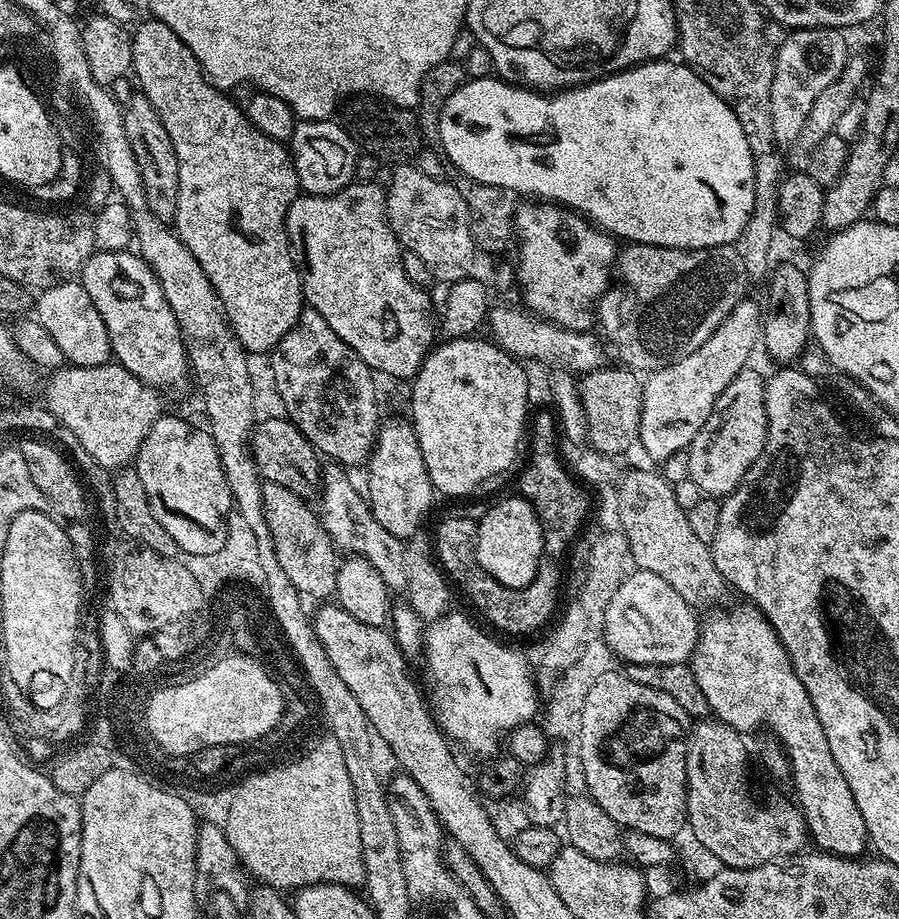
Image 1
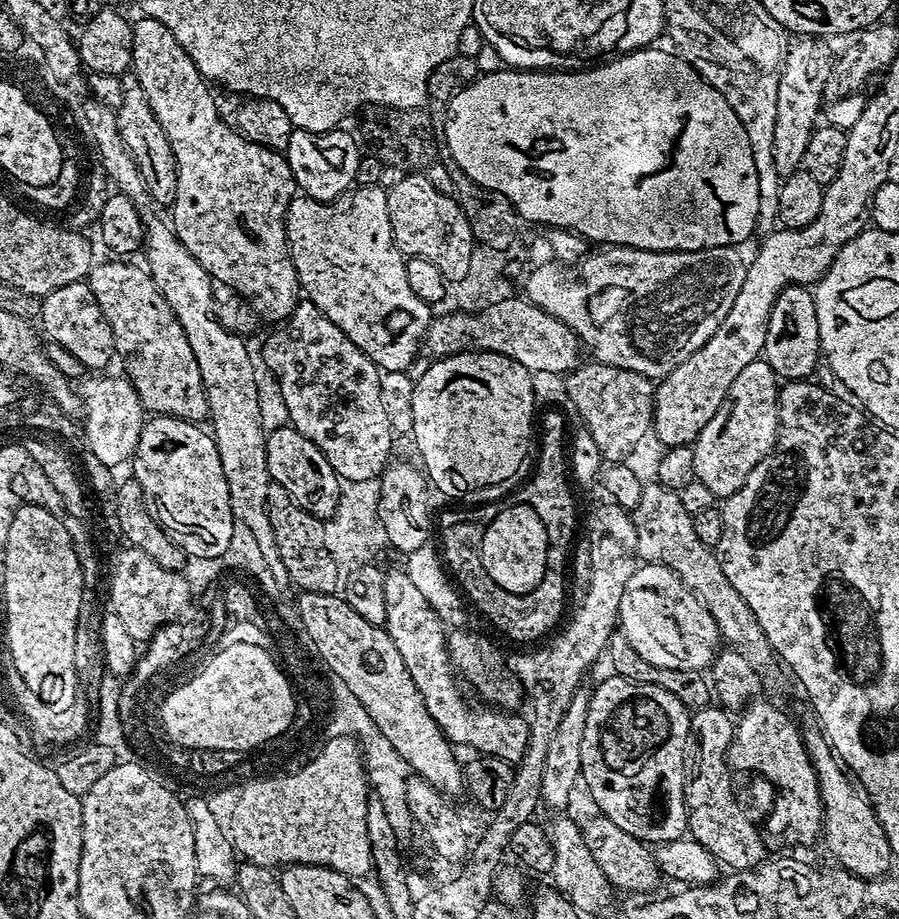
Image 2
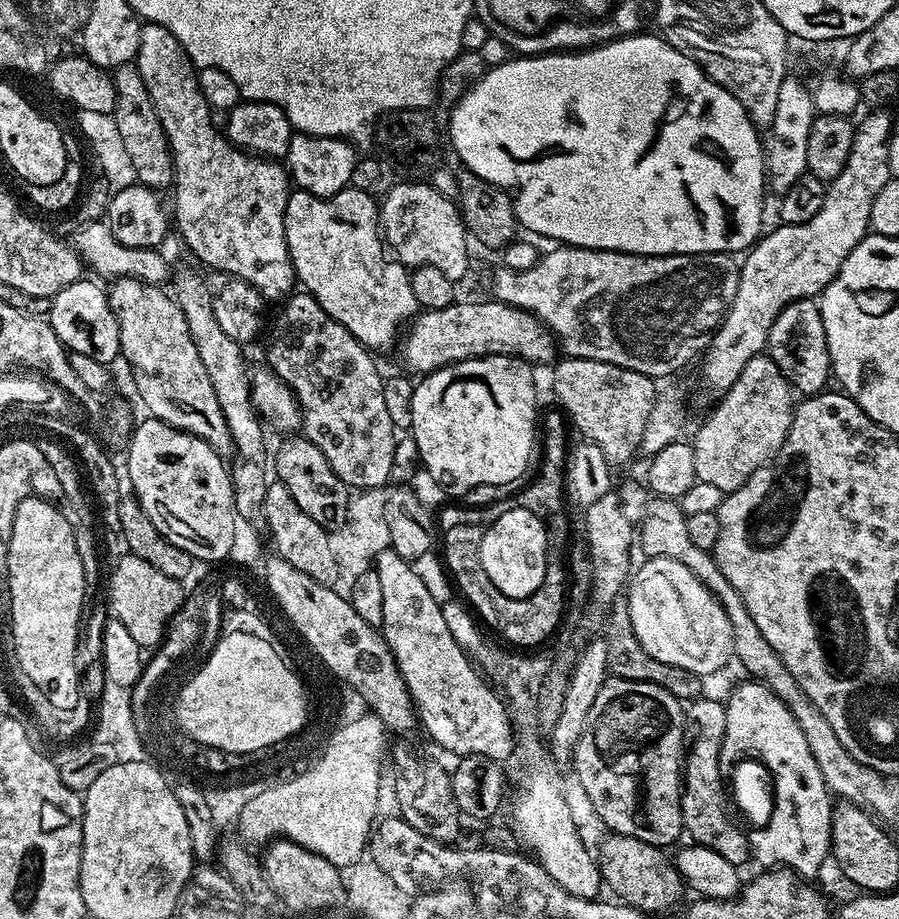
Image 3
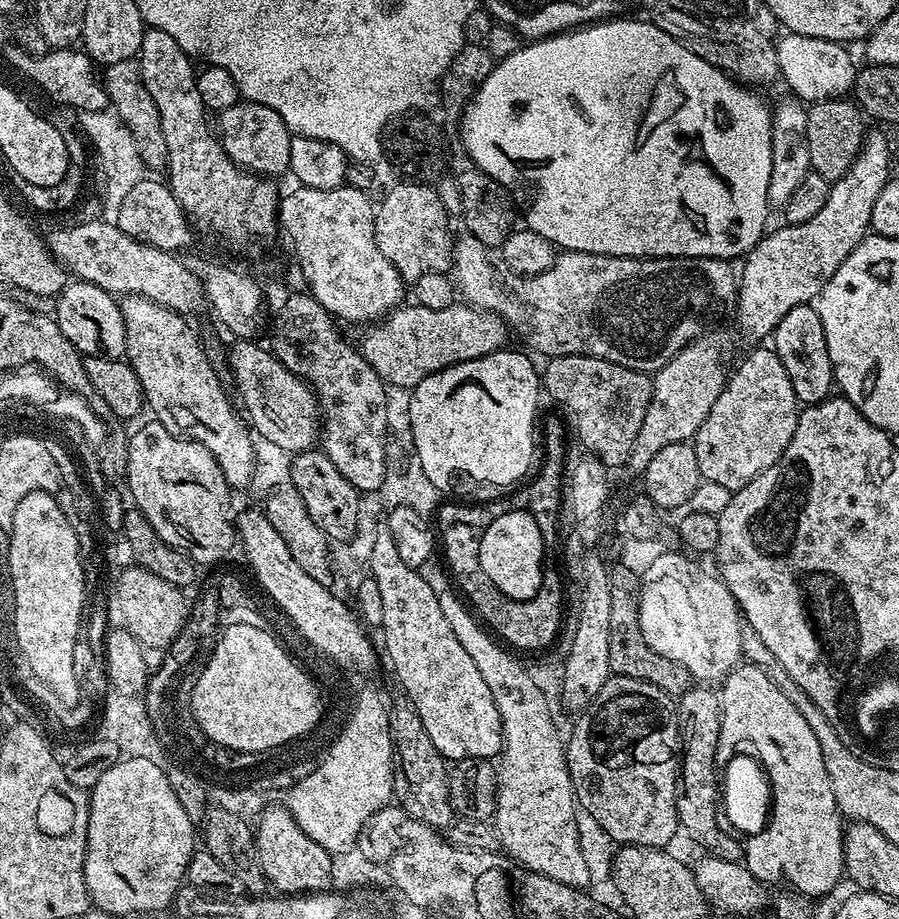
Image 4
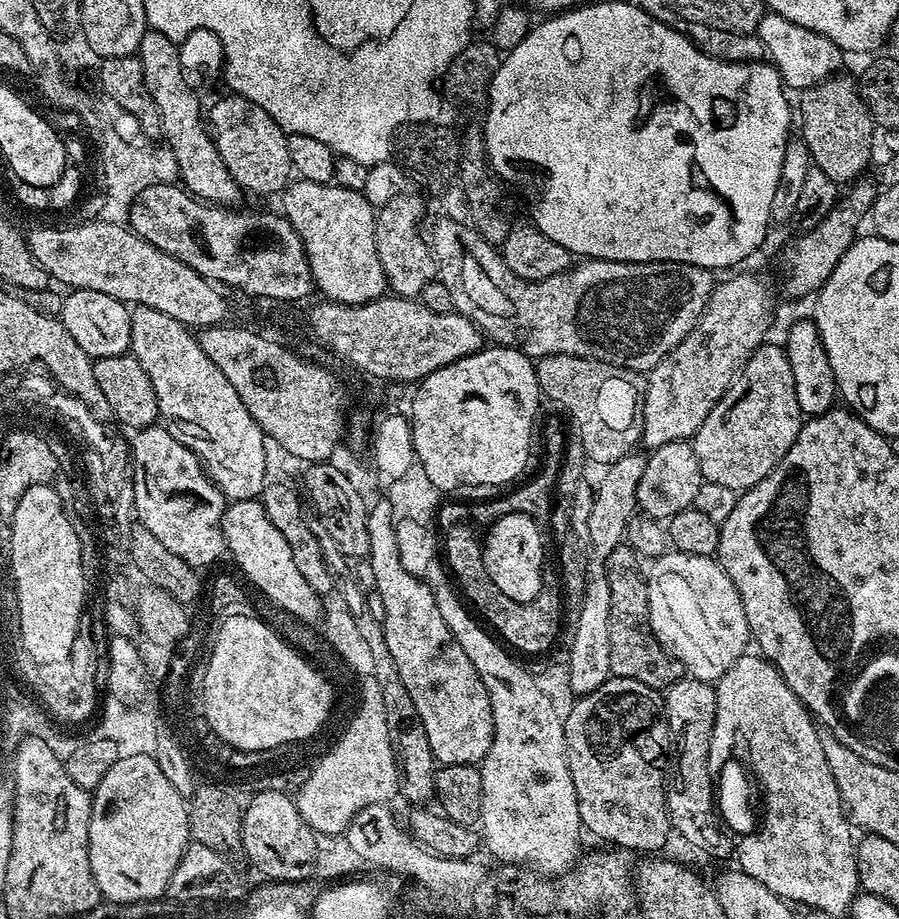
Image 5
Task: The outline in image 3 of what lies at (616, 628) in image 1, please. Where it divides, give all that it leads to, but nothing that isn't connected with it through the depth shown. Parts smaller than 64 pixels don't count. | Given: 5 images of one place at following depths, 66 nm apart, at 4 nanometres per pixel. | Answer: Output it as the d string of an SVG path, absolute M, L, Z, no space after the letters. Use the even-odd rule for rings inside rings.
M654 556L645 561L640 569L637 567L631 573L626 585L630 626L634 628L638 642L642 642L642 650L646 650L650 658L658 658L658 662L682 666L682 670L690 670L702 678L726 667L728 659L731 661L734 656L732 627L716 595L689 568L682 566L682 562L674 562L674 558Z

